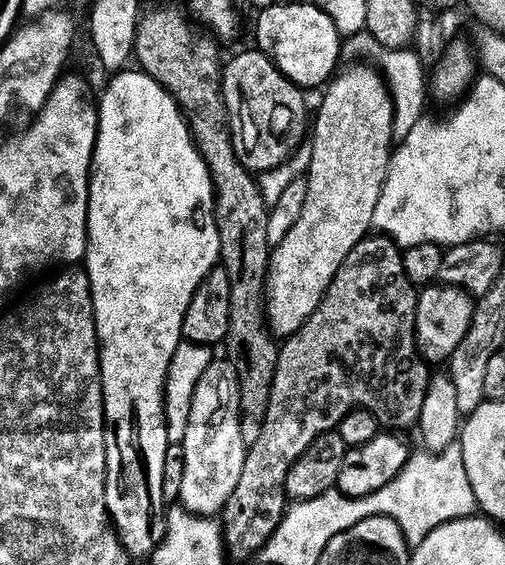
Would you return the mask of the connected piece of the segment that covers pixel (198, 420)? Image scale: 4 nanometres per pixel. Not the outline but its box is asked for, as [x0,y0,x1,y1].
[180,359,250,516]

